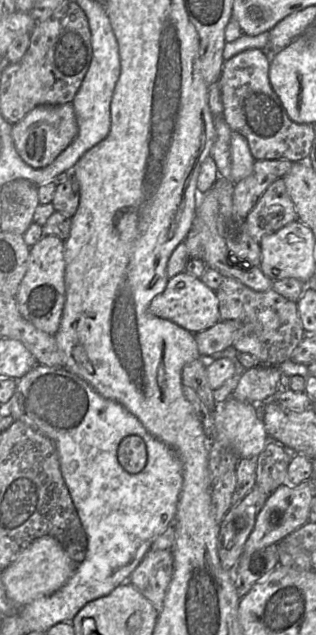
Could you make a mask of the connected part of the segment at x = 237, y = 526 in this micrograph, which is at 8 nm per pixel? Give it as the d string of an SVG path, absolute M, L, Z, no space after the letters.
M254 486L225 514L218 535L218 556L223 569L232 569L243 554L244 545L254 528L256 517L268 497L269 494Z

